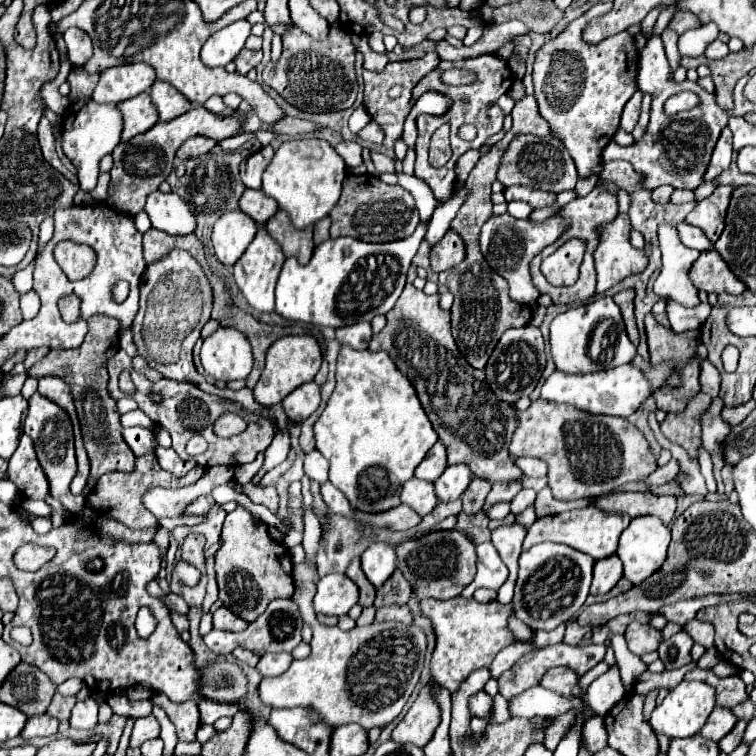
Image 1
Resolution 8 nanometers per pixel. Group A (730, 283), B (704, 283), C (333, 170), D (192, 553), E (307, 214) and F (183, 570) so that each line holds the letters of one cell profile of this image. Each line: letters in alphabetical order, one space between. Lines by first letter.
A B
C E
D
F

